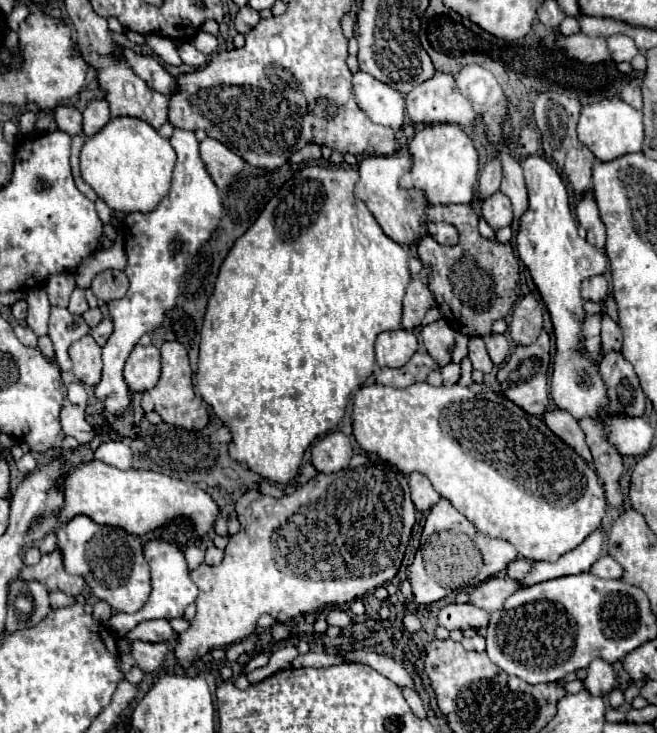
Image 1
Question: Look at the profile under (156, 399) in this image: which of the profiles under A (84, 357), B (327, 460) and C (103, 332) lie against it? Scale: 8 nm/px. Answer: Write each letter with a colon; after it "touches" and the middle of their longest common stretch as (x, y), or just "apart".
A: apart
B: apart
C: apart

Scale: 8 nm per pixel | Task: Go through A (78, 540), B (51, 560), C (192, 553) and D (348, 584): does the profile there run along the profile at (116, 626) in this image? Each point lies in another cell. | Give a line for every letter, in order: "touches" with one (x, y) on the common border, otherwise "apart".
A: touches (151, 586)
B: apart
C: touches (186, 560)
D: touches (195, 585)

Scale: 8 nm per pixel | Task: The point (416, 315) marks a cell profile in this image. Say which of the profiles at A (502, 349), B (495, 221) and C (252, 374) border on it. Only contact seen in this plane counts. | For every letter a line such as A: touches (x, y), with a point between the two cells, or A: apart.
A: apart
B: apart
C: touches (402, 301)

